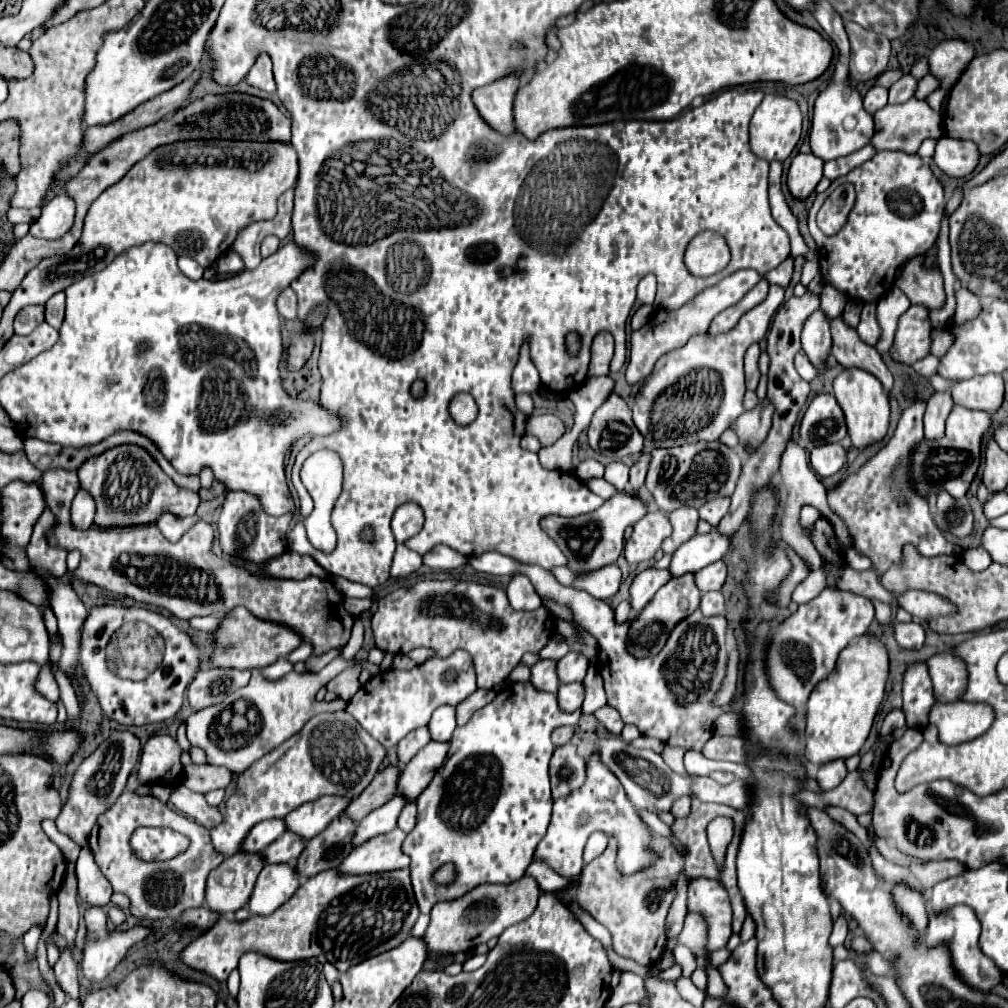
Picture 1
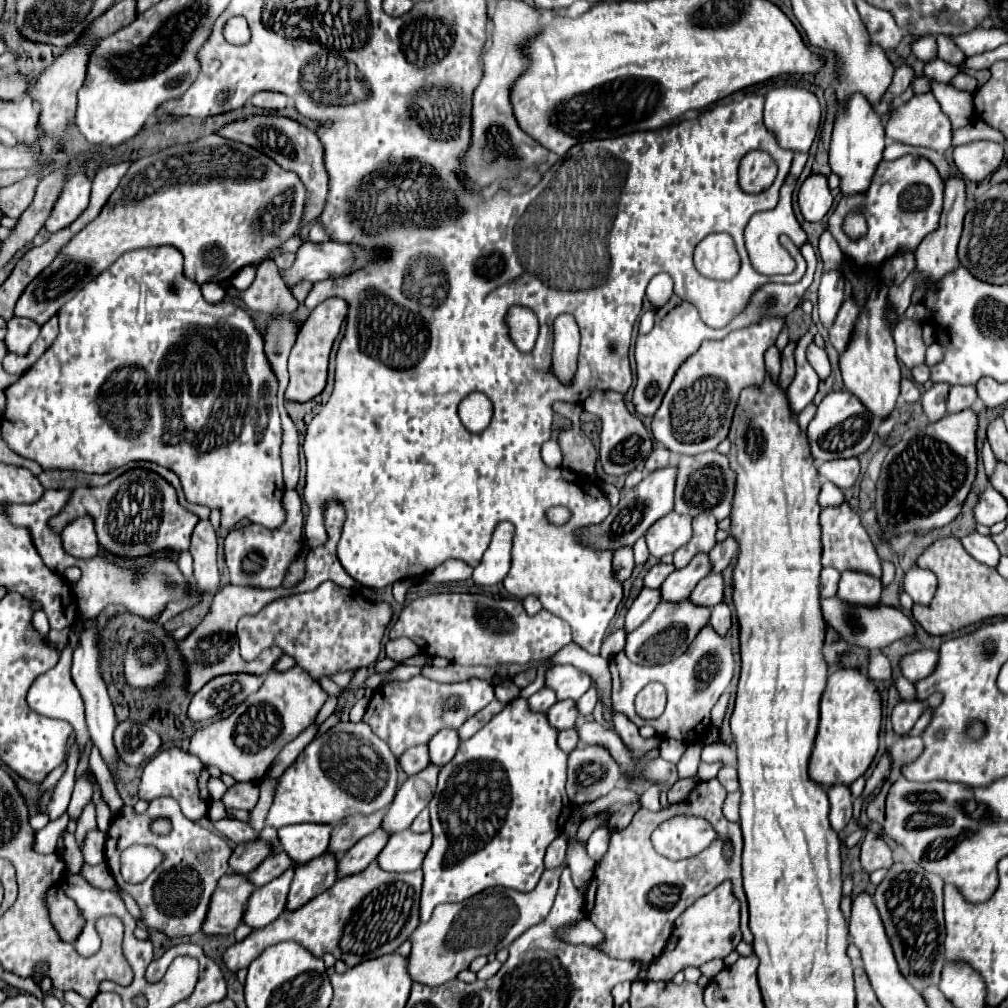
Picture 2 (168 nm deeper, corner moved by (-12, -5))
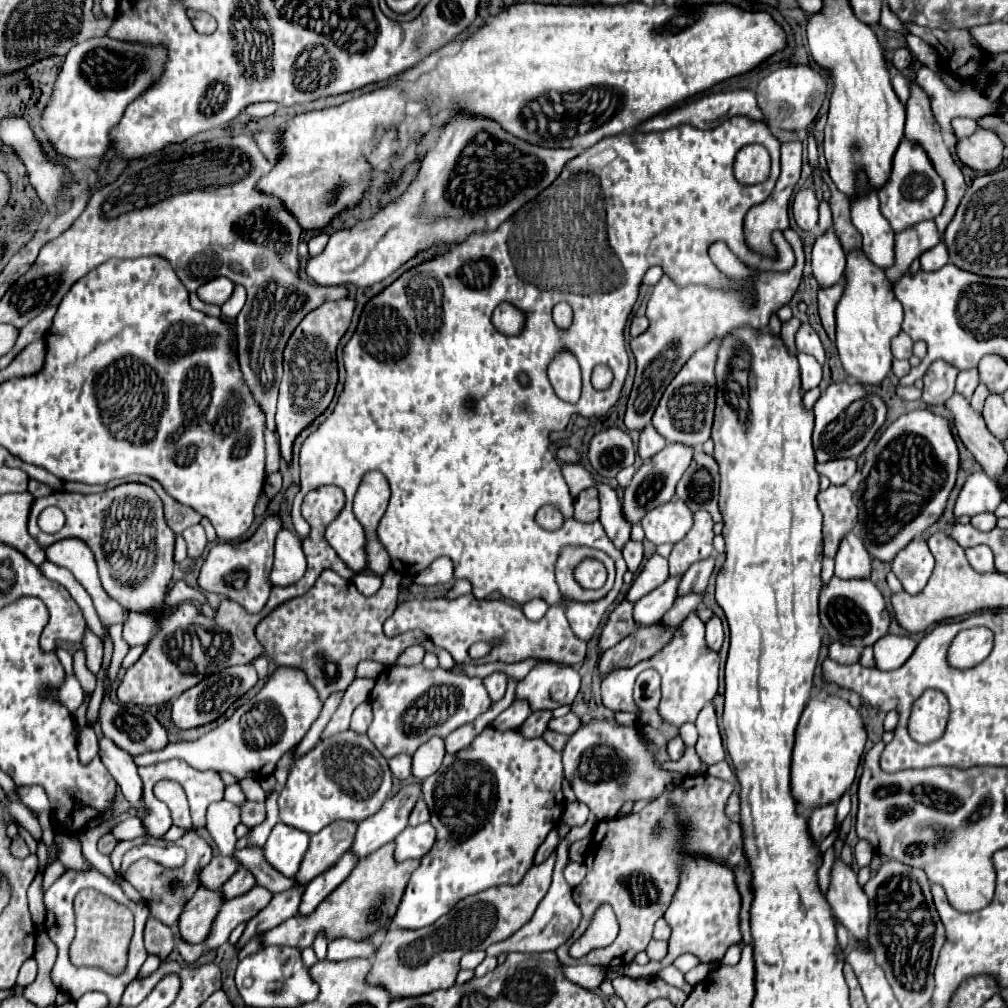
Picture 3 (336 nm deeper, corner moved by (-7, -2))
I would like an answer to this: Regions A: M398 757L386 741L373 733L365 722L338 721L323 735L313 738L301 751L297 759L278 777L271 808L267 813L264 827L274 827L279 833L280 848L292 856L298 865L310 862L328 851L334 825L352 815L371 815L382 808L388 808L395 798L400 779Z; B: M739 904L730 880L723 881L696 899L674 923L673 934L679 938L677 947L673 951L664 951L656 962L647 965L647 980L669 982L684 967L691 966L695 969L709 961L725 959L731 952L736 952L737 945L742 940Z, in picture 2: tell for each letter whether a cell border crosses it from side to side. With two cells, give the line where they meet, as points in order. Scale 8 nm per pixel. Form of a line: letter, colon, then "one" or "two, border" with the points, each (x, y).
A: two, border (333, 826), (330, 823), (299, 822), (282, 826), (278, 830)
B: one

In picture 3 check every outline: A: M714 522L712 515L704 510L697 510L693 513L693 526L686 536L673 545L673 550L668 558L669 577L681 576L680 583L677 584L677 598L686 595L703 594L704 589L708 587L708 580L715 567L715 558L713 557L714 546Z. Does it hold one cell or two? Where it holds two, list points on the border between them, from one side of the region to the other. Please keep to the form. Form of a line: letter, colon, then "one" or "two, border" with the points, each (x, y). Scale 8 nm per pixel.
A: two, border (712, 557), (695, 562), (681, 576)

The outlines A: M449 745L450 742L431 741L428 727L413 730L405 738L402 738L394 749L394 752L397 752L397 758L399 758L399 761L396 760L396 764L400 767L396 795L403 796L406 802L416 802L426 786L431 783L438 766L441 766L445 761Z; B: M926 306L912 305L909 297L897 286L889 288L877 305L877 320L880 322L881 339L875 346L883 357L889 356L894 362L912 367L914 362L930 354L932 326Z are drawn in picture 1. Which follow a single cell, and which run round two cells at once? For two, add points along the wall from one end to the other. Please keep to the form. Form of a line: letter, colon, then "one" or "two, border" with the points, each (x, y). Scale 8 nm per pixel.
A: two, border (430, 741), (403, 765), (399, 766)
B: two, border (911, 304), (896, 321), (896, 330), (887, 352), (888, 355)

